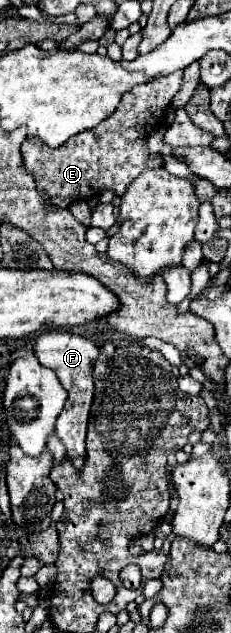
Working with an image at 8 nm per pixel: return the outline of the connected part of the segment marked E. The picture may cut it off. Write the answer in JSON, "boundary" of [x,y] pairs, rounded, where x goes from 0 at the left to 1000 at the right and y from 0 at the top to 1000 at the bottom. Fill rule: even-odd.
{"boundary":[[[792,111],[749,117],[662,123],[654,130],[602,133],[550,148],[532,148],[498,180],[455,186],[403,205],[359,205],[359,212],[325,212],[255,234],[212,234],[160,221],[108,221],[91,231],[108,269],[152,281],[160,300],[212,310],[203,329],[255,332],[290,329],[325,316],[394,313],[429,303],[489,300],[532,310],[550,294],[628,272],[636,265],[697,265],[706,253],[688,243],[636,246],[628,218],[697,193],[714,171],[740,164],[740,155],[775,145],[792,133]]]}

